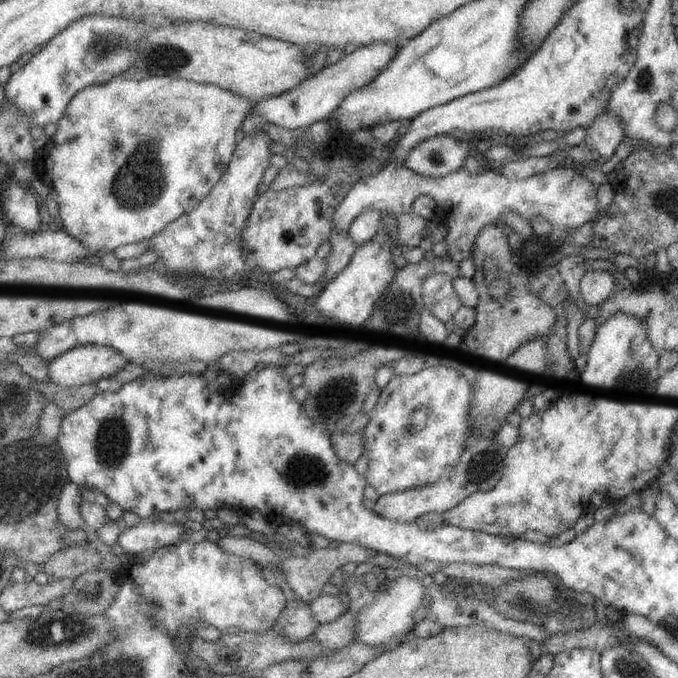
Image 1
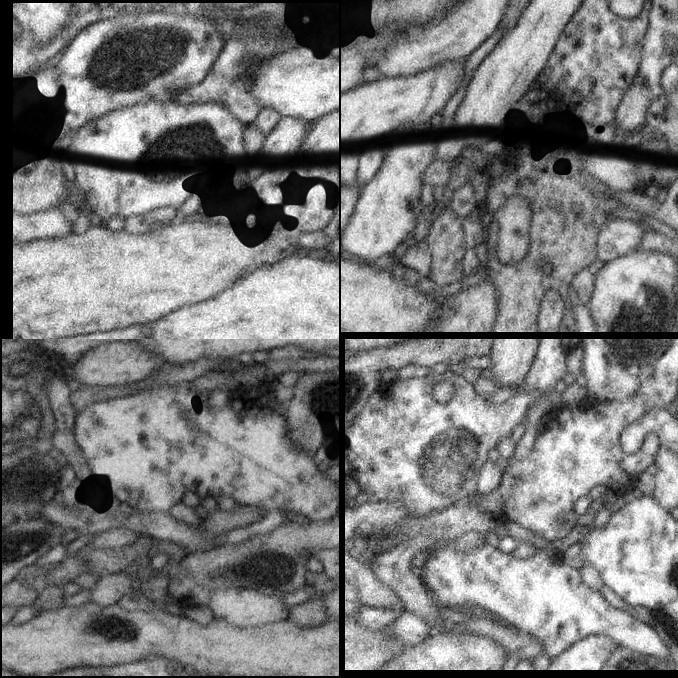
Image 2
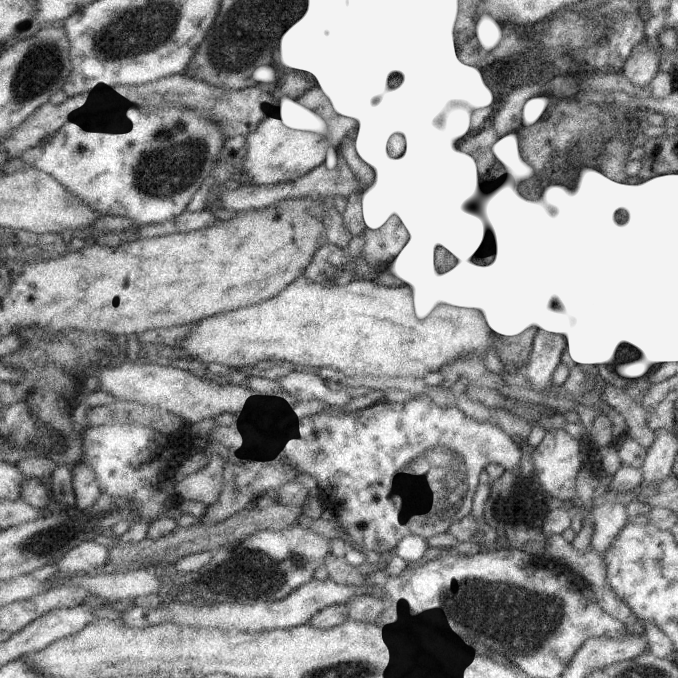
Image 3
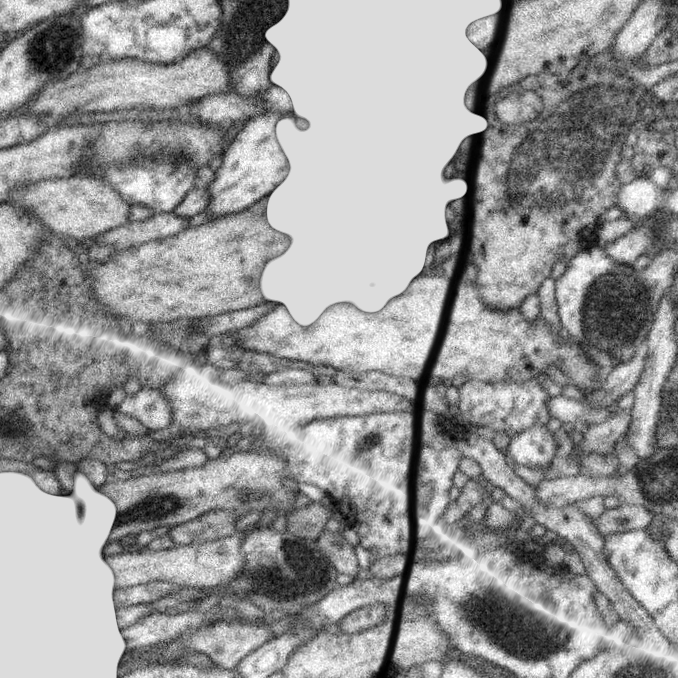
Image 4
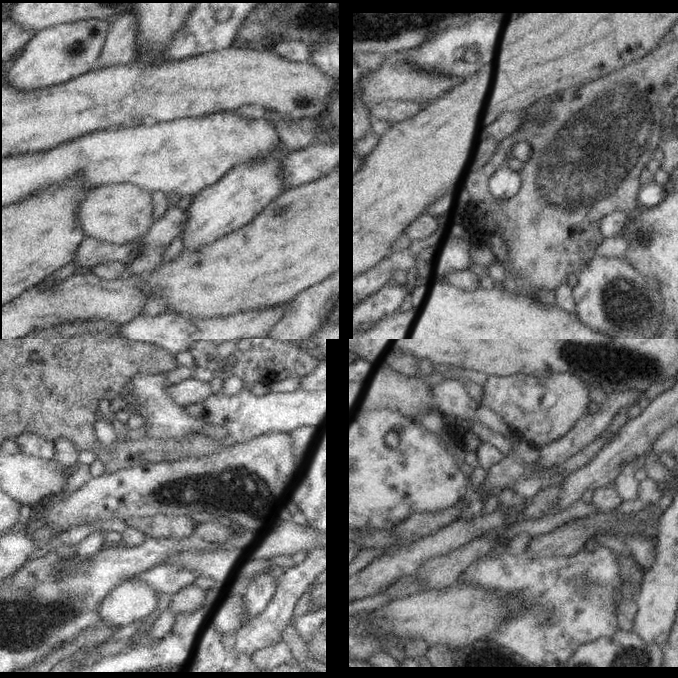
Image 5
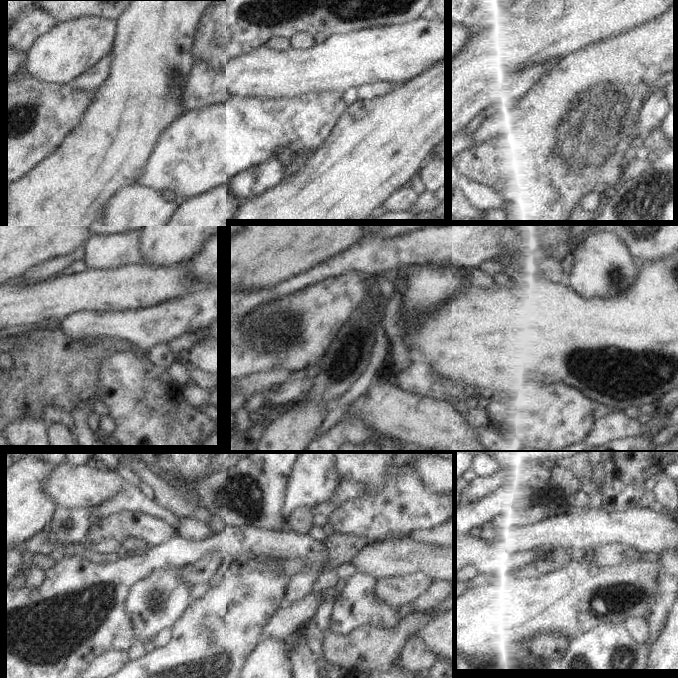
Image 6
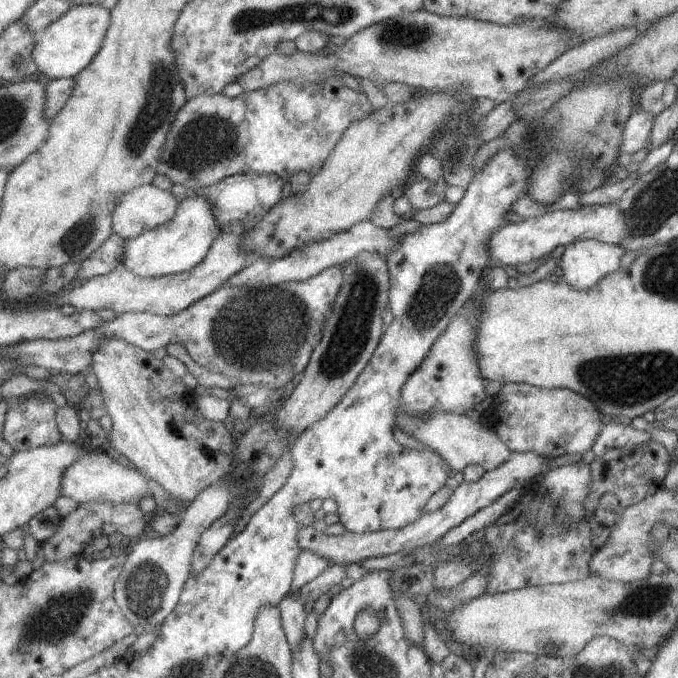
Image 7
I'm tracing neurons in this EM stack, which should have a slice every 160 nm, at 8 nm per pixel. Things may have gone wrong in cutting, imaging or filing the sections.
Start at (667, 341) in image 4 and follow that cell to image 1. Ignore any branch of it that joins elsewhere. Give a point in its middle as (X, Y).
(666, 514)

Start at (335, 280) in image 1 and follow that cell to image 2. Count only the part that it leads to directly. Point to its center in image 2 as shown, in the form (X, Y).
(388, 210)

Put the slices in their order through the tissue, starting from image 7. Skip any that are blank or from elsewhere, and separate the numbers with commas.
7, 6, 5, 4, 3, 2, 1

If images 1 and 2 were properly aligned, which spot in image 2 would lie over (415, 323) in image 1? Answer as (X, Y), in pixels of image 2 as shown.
(421, 274)

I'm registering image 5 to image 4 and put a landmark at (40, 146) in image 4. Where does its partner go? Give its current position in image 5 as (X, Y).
(48, 152)

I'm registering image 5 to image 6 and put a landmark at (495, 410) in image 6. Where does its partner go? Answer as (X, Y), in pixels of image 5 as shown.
(495, 393)

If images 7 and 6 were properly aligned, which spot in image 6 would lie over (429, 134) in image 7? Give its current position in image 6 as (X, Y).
(420, 131)

